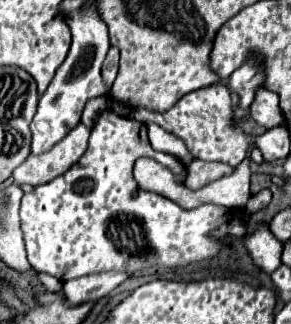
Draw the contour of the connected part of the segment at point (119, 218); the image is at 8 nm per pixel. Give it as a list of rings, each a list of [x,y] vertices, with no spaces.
[[[106,110],[96,118],[96,124],[88,140],[88,150],[84,152],[84,156],[58,178],[42,186],[36,186],[34,192],[30,194],[24,194],[20,204],[20,228],[24,234],[28,262],[38,272],[52,274],[62,282],[88,274],[100,274],[100,272],[134,274],[150,266],[180,268],[180,266],[212,260],[218,256],[220,250],[232,248],[230,242],[224,242],[224,238],[214,238],[212,232],[234,222],[236,218],[244,218],[242,212],[238,208],[224,208],[216,204],[202,204],[198,208],[186,210],[166,196],[138,188],[132,176],[132,164],[142,156],[154,158],[156,162],[170,168],[180,184],[186,182],[186,166],[172,154],[154,152],[150,148],[144,124],[138,124],[132,118],[122,118]]]

